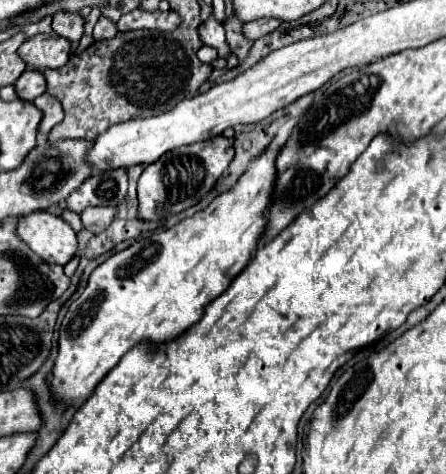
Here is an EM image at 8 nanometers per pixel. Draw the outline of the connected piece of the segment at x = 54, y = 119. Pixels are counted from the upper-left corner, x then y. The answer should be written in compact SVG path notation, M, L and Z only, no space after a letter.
M43 94L41 98L35 98L35 102L33 102L37 108L41 108L43 110L43 120L41 120L41 128L39 128L39 132L41 134L49 134L49 130L55 126L55 124L59 124L61 120L63 120L63 106L61 106L61 102L55 98L55 96L51 96L51 94Z

